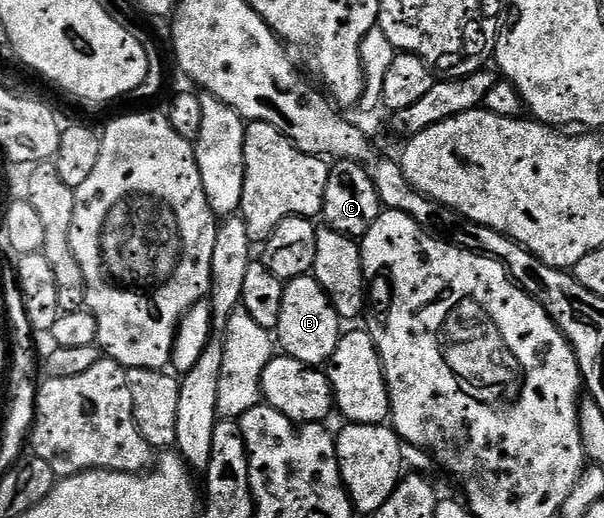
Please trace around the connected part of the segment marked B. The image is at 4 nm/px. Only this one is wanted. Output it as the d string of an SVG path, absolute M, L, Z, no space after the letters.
M314 274L288 279L283 285L281 317L277 328L277 343L282 354L292 355L297 361L310 367L319 367L331 362L341 338L341 320L331 299L315 280Z

